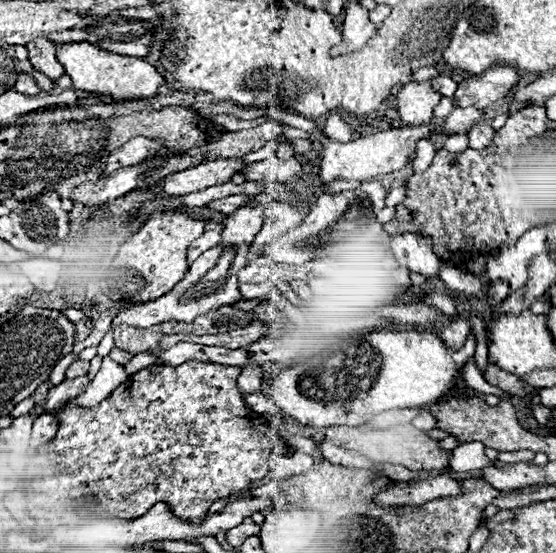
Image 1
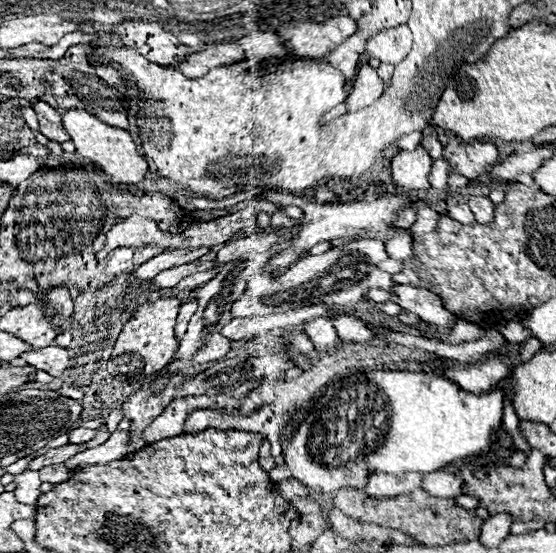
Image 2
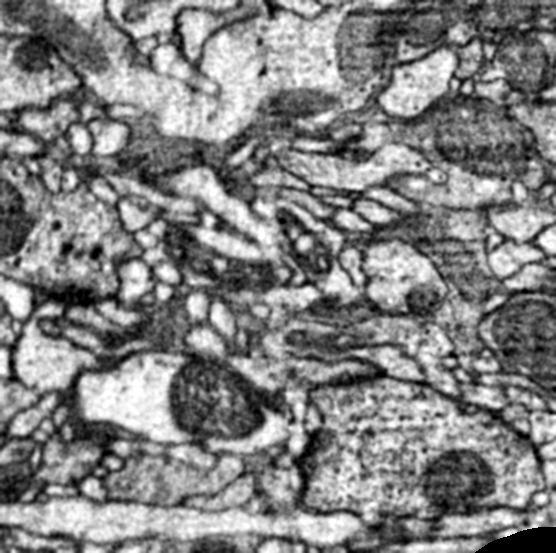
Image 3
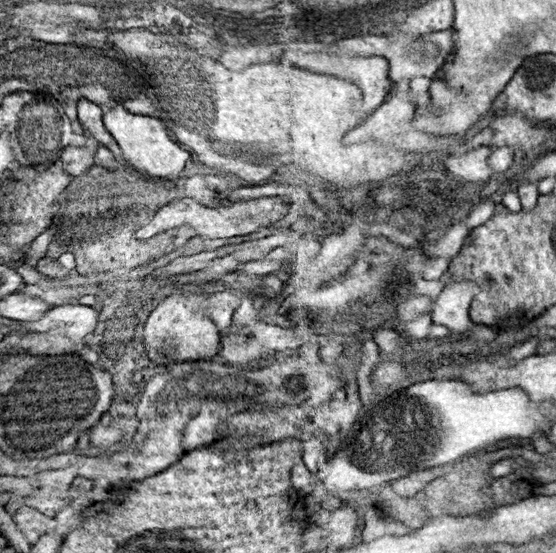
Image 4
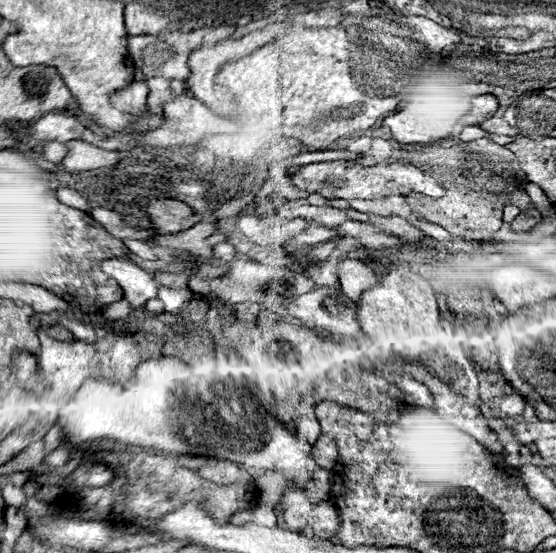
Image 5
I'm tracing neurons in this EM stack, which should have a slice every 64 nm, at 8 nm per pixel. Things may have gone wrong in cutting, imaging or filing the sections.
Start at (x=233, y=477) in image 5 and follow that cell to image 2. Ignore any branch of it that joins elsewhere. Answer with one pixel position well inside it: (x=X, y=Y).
(x=380, y=487)

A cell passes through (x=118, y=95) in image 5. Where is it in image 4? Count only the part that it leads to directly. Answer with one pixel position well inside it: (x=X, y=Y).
(x=441, y=97)

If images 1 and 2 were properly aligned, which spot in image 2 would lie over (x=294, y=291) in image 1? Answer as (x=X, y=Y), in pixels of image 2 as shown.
(x=282, y=337)

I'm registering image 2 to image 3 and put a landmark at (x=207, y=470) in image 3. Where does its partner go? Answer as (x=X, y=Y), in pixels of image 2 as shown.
(x=369, y=506)

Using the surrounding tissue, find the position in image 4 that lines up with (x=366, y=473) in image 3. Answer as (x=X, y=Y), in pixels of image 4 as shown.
(x=257, y=541)

